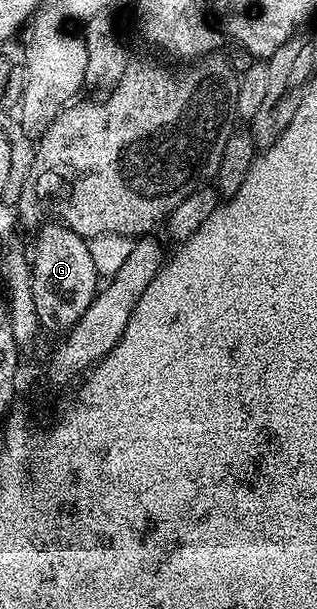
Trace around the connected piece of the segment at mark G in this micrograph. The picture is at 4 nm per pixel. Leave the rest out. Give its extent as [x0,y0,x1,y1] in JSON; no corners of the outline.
[29,226,101,333]

